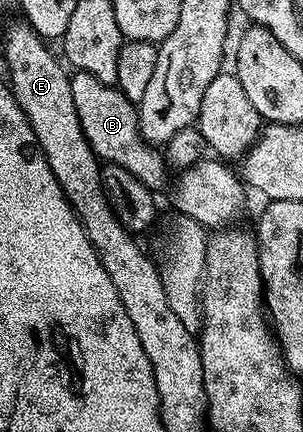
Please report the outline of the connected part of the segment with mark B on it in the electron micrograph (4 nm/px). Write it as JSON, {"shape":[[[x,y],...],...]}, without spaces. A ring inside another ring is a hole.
{"shape":[[[88,73],[70,74],[73,91],[73,107],[77,107],[77,119],[81,119],[81,131],[89,139],[89,147],[100,162],[125,167],[131,175],[137,175],[147,187],[159,191],[169,174],[164,154],[158,148],[144,142],[139,133],[139,111],[136,102],[130,101],[115,85],[106,85]]]}

